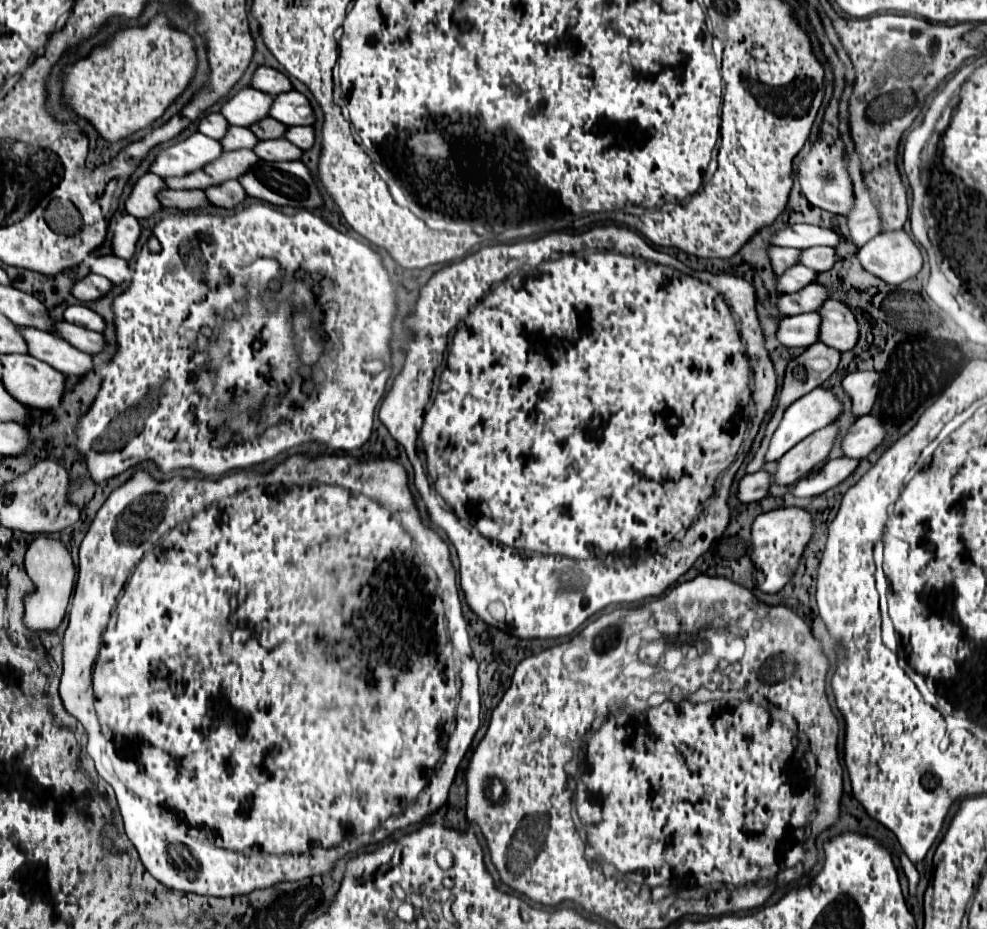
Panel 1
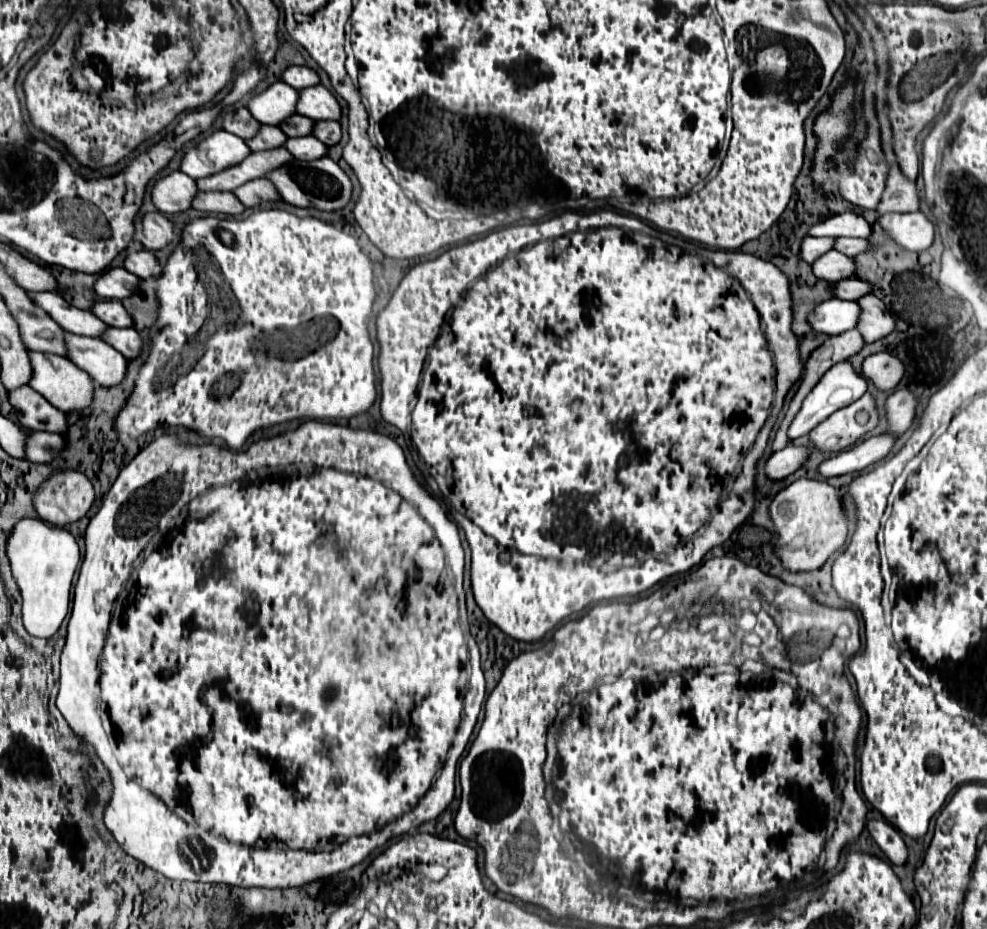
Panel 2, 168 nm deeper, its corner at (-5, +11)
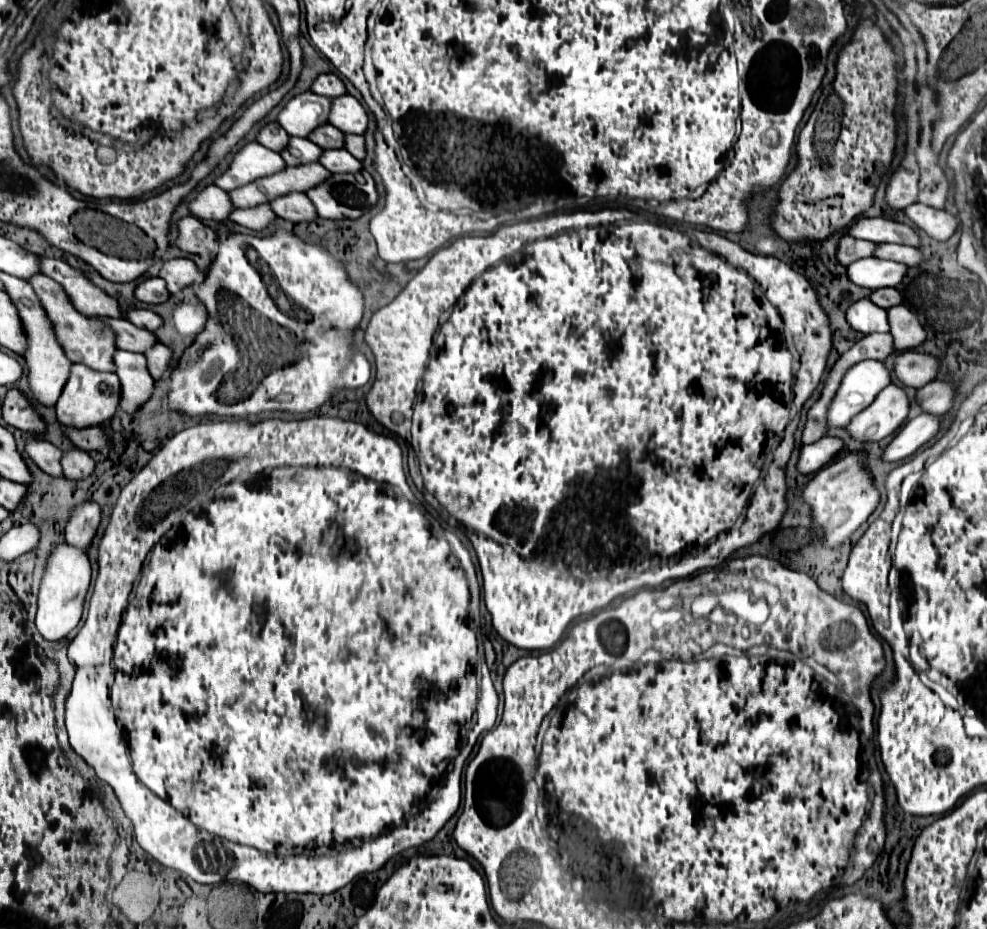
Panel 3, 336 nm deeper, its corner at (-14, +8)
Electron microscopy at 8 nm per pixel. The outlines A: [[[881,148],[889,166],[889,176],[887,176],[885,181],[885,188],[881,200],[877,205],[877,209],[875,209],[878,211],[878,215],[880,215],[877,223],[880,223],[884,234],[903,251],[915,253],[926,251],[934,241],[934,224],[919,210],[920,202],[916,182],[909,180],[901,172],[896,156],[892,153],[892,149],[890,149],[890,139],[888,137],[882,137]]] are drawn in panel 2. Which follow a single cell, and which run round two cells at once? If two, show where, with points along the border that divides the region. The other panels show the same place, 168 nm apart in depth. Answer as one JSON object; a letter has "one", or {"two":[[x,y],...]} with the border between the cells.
{"A":{"two":[[919,210],[885,212],[880,216]]}}

